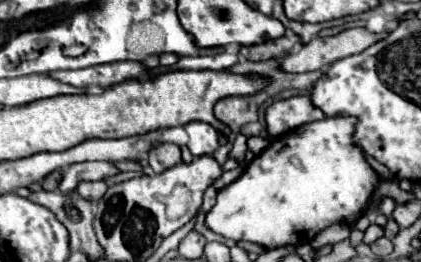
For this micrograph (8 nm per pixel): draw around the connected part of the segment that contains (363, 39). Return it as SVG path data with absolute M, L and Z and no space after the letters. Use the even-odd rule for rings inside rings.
M351 28L351 30L343 30L337 36L329 36L329 38L313 38L309 44L303 44L301 50L287 54L279 66L285 72L311 72L311 70L319 70L325 64L333 64L345 56L351 54L359 54L365 48L369 48L371 44L375 44L377 40L383 40L387 34L371 34L365 28Z

